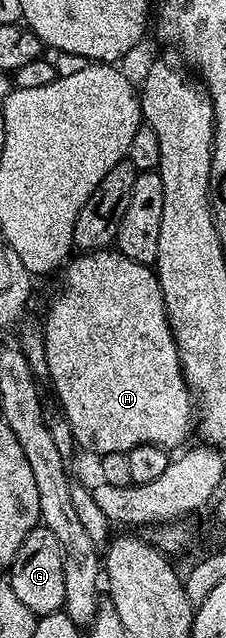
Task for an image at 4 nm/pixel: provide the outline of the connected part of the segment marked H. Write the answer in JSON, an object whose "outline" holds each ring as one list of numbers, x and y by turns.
{"outline":[[116,249,105,251,87,251,73,256,61,268,62,292,50,303,50,312,46,315,46,327,44,326,44,338,46,341,46,364,48,365,48,382,54,386,58,394,57,406,70,422,70,428,74,434,74,442,79,448,86,451,95,451,95,456,101,457,108,453,127,452,136,445,151,443,157,447,167,449,181,448,196,423,196,404,191,396,189,387,186,386,186,378,182,376,180,357,176,349,176,341,172,337,172,329,166,320,164,309,164,297,160,293,158,276,153,266,145,263,137,263,128,257,124,257]]}

